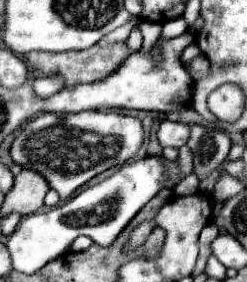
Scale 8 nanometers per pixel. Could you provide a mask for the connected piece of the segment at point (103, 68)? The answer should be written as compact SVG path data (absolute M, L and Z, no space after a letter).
M125 44L113 46L91 46L79 52L59 52L59 54L25 54L27 64L43 74L63 74L65 86L95 82L111 74L129 56L129 48Z

